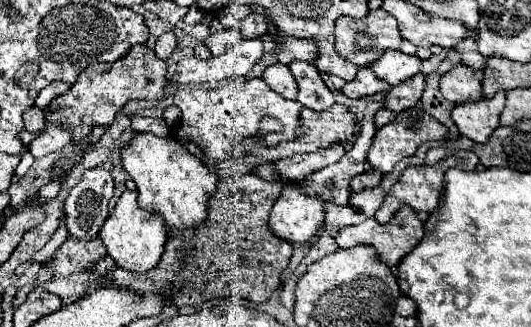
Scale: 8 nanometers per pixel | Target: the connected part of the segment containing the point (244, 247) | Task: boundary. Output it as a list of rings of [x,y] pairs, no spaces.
[[[341,143],[331,145],[329,149],[319,149],[315,153],[295,155],[275,161],[275,171],[279,179],[265,181],[259,175],[243,175],[231,181],[219,181],[215,195],[207,203],[207,219],[193,229],[183,229],[181,233],[173,231],[165,253],[157,267],[147,273],[131,273],[117,267],[111,277],[113,285],[129,287],[135,291],[167,291],[167,283],[177,283],[177,291],[171,293],[173,305],[199,305],[215,297],[243,297],[253,303],[263,303],[281,283],[281,273],[287,269],[293,245],[285,239],[279,239],[267,219],[279,191],[285,183],[305,179],[309,173],[323,169],[345,155]]]

